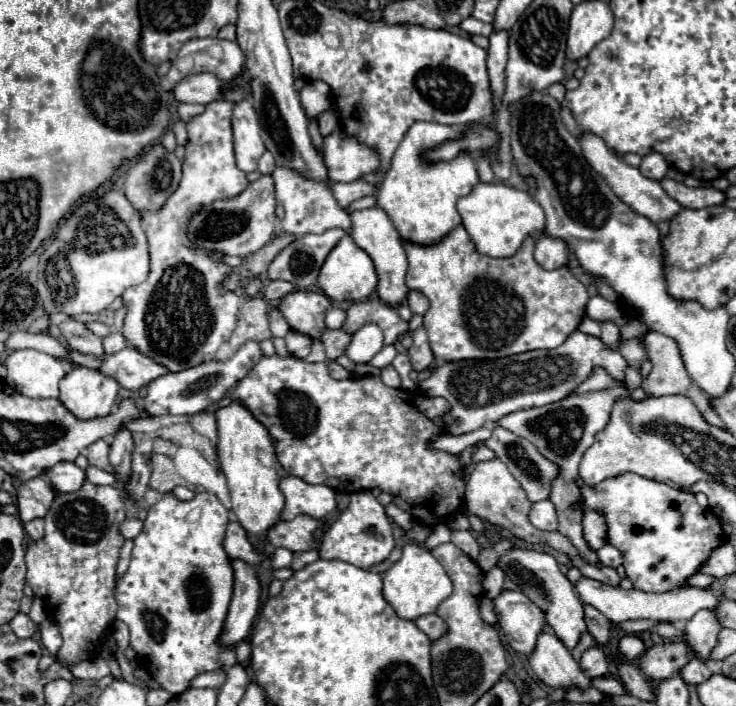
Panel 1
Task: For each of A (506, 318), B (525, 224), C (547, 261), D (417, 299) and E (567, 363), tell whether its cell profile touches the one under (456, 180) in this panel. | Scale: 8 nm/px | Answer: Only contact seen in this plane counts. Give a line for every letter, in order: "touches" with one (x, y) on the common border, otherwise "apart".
A: touches (433, 241)
B: touches (463, 196)
C: apart
D: apart
E: apart

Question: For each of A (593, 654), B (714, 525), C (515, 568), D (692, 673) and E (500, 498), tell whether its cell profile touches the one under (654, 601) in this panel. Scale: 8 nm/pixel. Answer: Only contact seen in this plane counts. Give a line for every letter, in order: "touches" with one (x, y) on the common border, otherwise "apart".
A: apart
B: touches (660, 592)
C: touches (577, 594)
D: apart
E: touches (599, 580)

